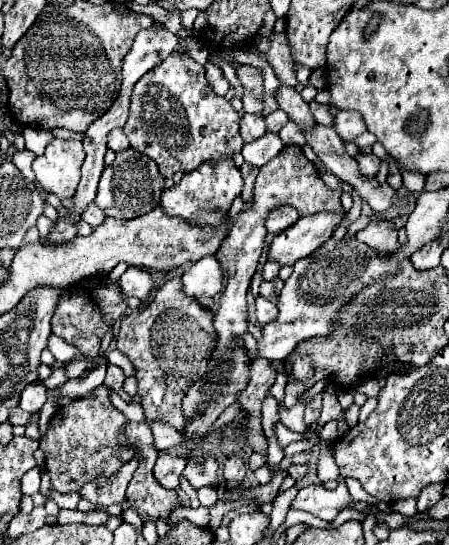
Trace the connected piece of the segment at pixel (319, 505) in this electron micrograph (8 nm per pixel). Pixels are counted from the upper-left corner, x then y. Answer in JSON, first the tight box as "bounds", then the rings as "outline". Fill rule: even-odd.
{"bounds":[292,482,352,522],"outline":[[[340,482],[334,490],[326,490],[322,484],[316,484],[316,486],[306,486],[298,492],[298,496],[292,502],[292,510],[306,510],[330,522],[336,518],[336,514],[342,508],[350,504],[352,504],[352,498],[344,482]]]}

